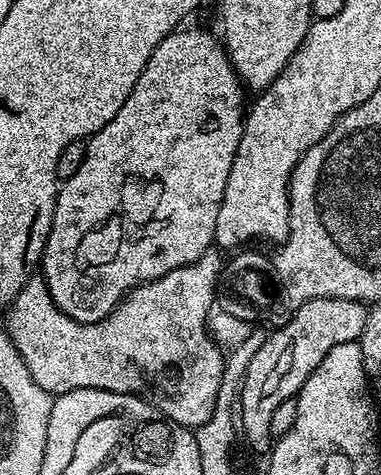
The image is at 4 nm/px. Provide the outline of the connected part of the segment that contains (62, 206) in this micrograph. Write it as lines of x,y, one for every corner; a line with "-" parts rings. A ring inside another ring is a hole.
181,27
169,33
167,39
163,39
163,43
155,47
151,59
147,59
147,67
143,67
143,75
139,75
131,95
127,95
127,103
119,107
111,123
107,123
85,141
85,158
83,163
79,163
79,171
75,171
75,175
60,182
55,215
41,256
39,273
45,278
51,299
59,307
59,311
63,311
69,317
77,318
77,321
84,325
103,320
105,314
113,312
113,308
136,285
154,281
179,267
195,263
195,259
210,252
214,244
215,219
219,219
219,203
223,203
223,187
227,187
227,175
231,175
231,163
235,163
235,151
239,151
239,139
243,135
245,126
247,113
243,106
246,104
244,97
246,94
243,92
241,78
234,71
229,55
225,52
224,44
218,38
216,41
205,29
185,28

